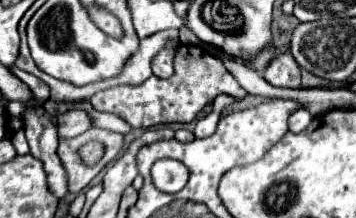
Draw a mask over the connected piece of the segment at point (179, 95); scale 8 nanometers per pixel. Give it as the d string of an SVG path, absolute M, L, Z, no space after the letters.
M180 45L176 49L174 67L176 67L174 75L166 79L152 75L148 81L144 81L138 87L130 87L130 85L112 87L112 89L96 93L90 99L90 103L98 111L106 111L106 113L114 113L122 117L134 129L148 129L154 125L192 123L222 93L232 95L236 99L246 97L246 91L240 87L234 75L222 65L222 61L198 45Z

